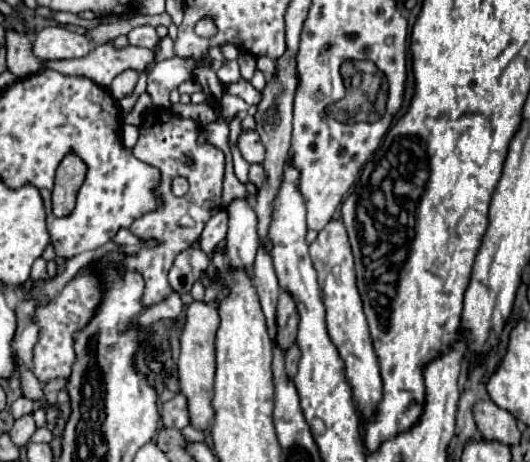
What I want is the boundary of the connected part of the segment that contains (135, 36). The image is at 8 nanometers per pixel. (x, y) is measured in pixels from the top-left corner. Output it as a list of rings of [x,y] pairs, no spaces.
[[[135,26],[129,34],[127,34],[127,38],[129,38],[129,44],[131,46],[141,46],[141,48],[145,48],[145,46],[155,46],[155,38],[159,38],[157,36],[157,32],[155,32],[155,28],[153,26]]]

